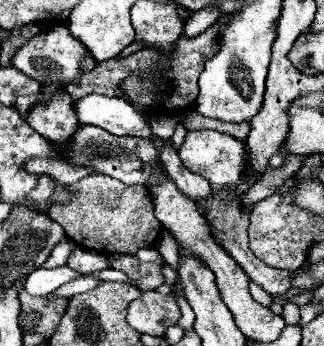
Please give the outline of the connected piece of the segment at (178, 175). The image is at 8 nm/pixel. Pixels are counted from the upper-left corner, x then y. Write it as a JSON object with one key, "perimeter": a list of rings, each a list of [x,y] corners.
{"perimeter":[[[166,140],[160,148],[160,160],[162,160],[162,166],[164,170],[168,172],[168,176],[174,180],[174,184],[186,194],[190,196],[192,200],[198,200],[198,198],[206,198],[212,188],[208,184],[208,180],[204,180],[200,174],[194,174],[190,172],[184,162],[180,160],[178,156],[178,150],[172,146],[170,140]]]}

